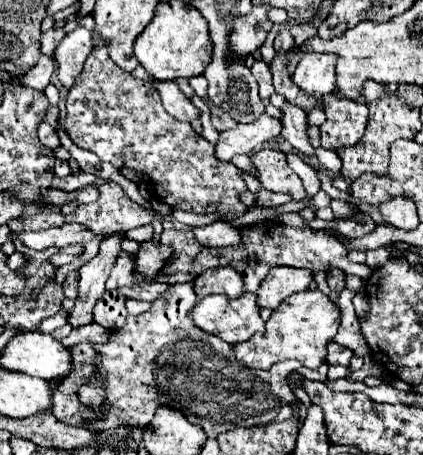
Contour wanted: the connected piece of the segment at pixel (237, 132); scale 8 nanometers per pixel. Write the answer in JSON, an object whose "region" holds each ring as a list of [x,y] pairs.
{"region":[[[262,114],[250,124],[238,124],[232,130],[220,134],[216,144],[216,156],[222,162],[230,162],[234,156],[252,156],[264,142],[276,138],[282,130],[278,118]]]}

